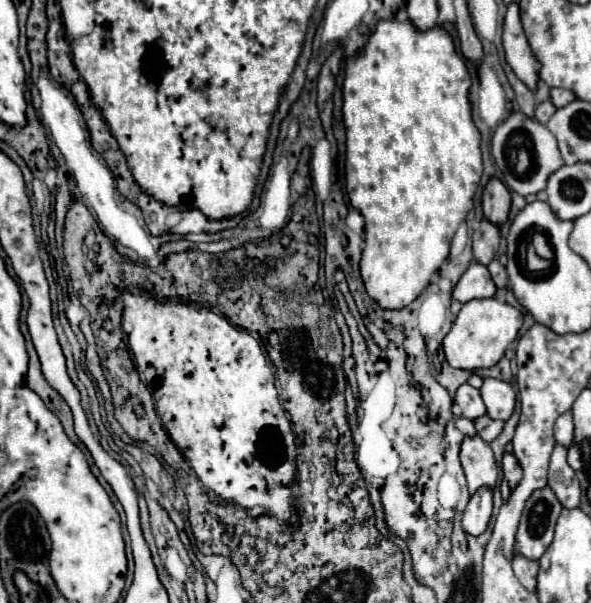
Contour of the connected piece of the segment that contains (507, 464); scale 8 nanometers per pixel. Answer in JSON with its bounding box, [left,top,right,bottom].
[502,452,522,488]

